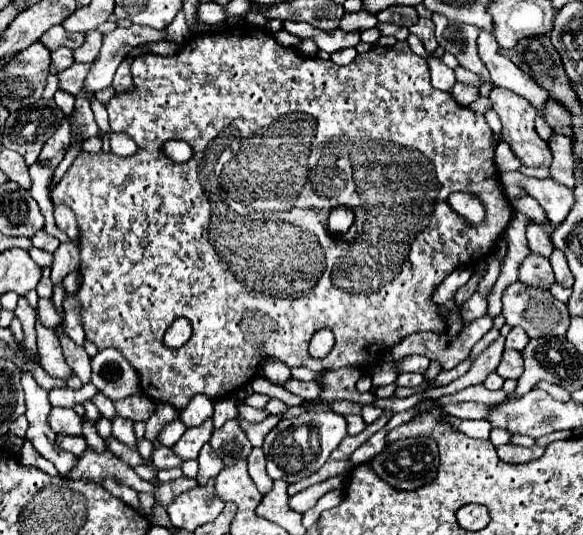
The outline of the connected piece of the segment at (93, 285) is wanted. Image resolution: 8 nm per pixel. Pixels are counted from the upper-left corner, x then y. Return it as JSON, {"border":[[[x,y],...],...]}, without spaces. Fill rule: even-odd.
{"border":[[[239,24],[219,32],[205,32],[199,36],[191,36],[173,56],[143,54],[133,60],[131,74],[135,90],[125,96],[113,96],[107,102],[107,112],[109,112],[111,130],[125,132],[139,144],[137,154],[129,158],[121,158],[113,152],[103,152],[103,150],[97,154],[89,152],[79,154],[71,164],[71,168],[65,172],[65,176],[55,184],[55,190],[51,190],[51,200],[55,206],[57,204],[69,206],[77,216],[79,250],[81,250],[79,302],[81,302],[81,316],[87,340],[91,340],[99,350],[109,346],[121,350],[121,354],[133,364],[133,368],[139,374],[141,392],[149,396],[153,402],[167,402],[177,410],[183,410],[195,394],[207,394],[213,400],[235,394],[239,386],[249,384],[257,376],[263,358],[277,358],[289,368],[305,366],[315,372],[337,370],[343,366],[363,368],[375,362],[379,350],[397,344],[407,334],[421,330],[431,330],[439,334],[445,332],[447,326],[443,320],[439,320],[437,306],[431,302],[433,288],[455,268],[473,264],[479,258],[487,256],[495,248],[493,244],[497,242],[497,238],[507,228],[513,216],[511,204],[503,196],[499,174],[495,180],[493,130],[485,122],[483,114],[467,110],[465,106],[457,104],[449,92],[431,86],[425,58],[413,54],[407,42],[399,42],[397,46],[385,50],[371,50],[367,54],[357,54],[357,58],[351,64],[337,66],[331,60],[321,60],[317,56],[315,58],[301,56],[295,48],[285,48],[271,34],[267,36],[265,30],[249,24]],[[173,136],[193,146],[193,156],[189,162],[173,164],[161,154],[161,144],[165,140],[171,140]],[[277,136],[281,136],[281,144],[277,144],[277,148],[269,148],[269,144],[273,144]],[[253,140],[269,140],[269,144],[265,144],[265,152],[261,152],[261,144],[253,144]],[[293,152],[301,152],[301,156],[305,156],[305,184],[301,184],[301,188],[297,188],[297,196],[293,196],[293,200],[285,204],[285,184],[289,184],[289,172],[293,172]],[[463,186],[477,186],[475,190],[477,194],[487,194],[487,218],[479,226],[467,224],[445,204],[447,194],[453,190],[467,190]],[[331,200],[339,200],[339,204],[353,208],[355,212],[353,228],[349,228],[349,232],[339,240],[327,232],[327,216],[331,212]],[[359,218],[365,218],[363,230],[371,230],[371,234],[377,234],[379,244],[391,246],[387,248],[389,252],[387,256],[367,254],[367,260],[359,258],[361,240],[357,238],[355,232],[359,230]],[[291,290],[305,290],[305,292],[301,296],[291,296],[289,294]],[[181,316],[191,320],[193,336],[179,350],[173,350],[163,344],[165,324],[173,324],[173,320]],[[321,328],[329,328],[335,334],[335,346],[329,352],[329,356],[313,358],[309,354],[309,340]]]}

